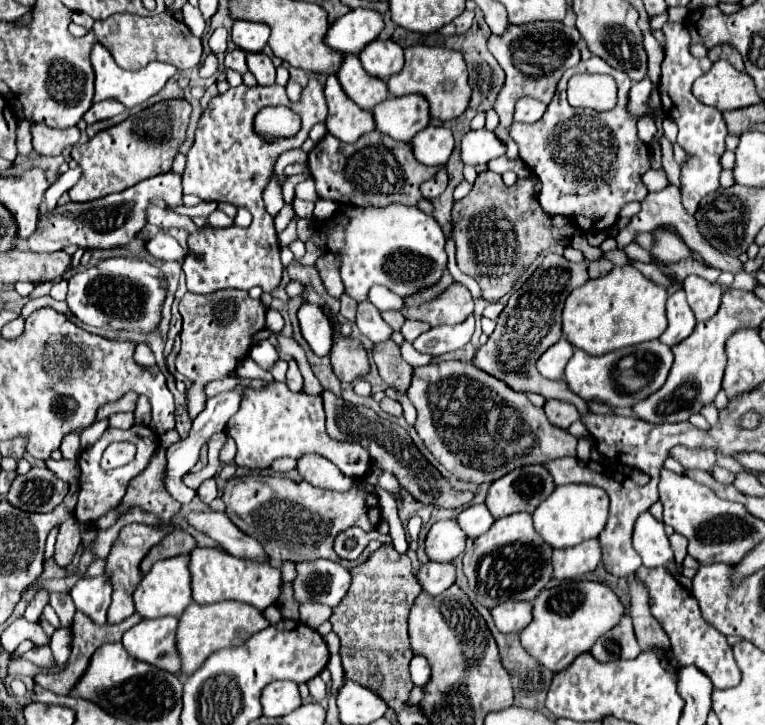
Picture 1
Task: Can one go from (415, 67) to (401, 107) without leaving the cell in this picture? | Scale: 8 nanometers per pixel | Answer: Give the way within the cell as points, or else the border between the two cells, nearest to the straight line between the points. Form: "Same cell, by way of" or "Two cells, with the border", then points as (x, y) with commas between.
Two cells, with the border (389, 95), (394, 95), (395, 97), (402, 97), (408, 94), (422, 95), (428, 101), (429, 113), (431, 118)

